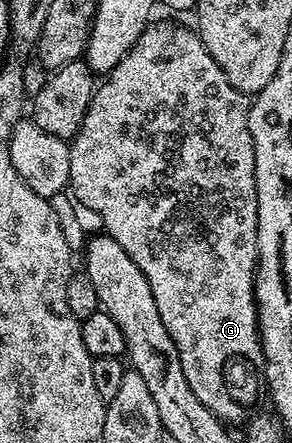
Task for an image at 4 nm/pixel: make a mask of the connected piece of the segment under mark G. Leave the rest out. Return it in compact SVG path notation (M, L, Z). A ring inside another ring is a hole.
M154 20L147 26L144 33L140 36L140 40L136 40L134 47L123 56L120 60L120 64L116 64L116 68L112 68L109 74L105 75L105 77L97 83L92 100L88 104L88 112L84 112L84 120L80 124L80 128L74 133L72 141L69 143L70 180L68 186L72 191L72 197L75 203L82 208L87 206L92 213L98 214L99 220L102 221L101 229L109 238L116 240L116 244L120 244L120 248L124 248L124 252L128 252L128 256L132 256L132 260L136 260L136 268L140 268L140 272L144 272L144 276L152 288L152 296L156 300L156 312L160 312L160 320L164 320L164 328L168 328L168 332L176 344L178 355L180 356L180 368L184 368L184 376L188 380L188 388L192 388L192 392L196 392L196 400L200 400L200 404L204 404L204 408L211 410L216 417L222 419L222 421L227 424L242 421L242 423L245 423L247 421L248 415L251 413L251 411L249 412L250 405L252 405L258 398L258 386L260 390L260 373L262 370L262 340L258 337L258 305L254 303L254 273L258 267L256 156L254 155L254 145L252 144L252 132L248 128L249 115L250 108L247 95L241 94L236 88L232 88L232 84L228 84L224 72L220 72L220 64L216 64L216 60L212 60L208 48L204 48L204 44L197 33L195 33L191 27L189 30L188 27L177 26L174 22L158 22L158 20Z

